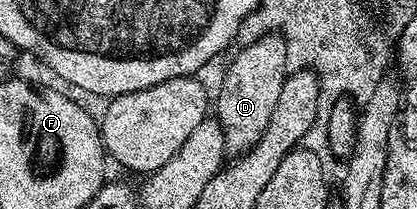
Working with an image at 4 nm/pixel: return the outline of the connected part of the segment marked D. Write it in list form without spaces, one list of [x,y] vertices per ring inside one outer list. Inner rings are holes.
[[[268,33],[257,42],[243,45],[241,49],[238,55],[230,58],[222,87],[216,91],[216,117],[222,125],[226,153],[230,156],[246,153],[256,144],[256,140],[260,140],[260,136],[264,136],[264,128],[268,128],[268,120],[272,120],[272,112],[276,112],[276,100],[280,100],[280,88],[284,88],[288,73],[286,42],[281,34]]]

